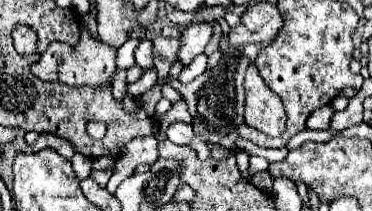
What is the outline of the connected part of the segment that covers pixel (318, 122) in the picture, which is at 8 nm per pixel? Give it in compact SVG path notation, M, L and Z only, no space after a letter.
M325 104L323 108L315 110L315 112L307 118L307 128L309 128L309 130L329 130L329 128L331 128L333 114L335 114L333 104Z

